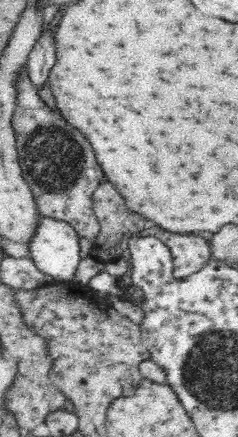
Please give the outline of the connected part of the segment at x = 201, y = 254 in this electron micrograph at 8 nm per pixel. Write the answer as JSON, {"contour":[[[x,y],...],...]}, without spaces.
{"contour":[[[151,220],[147,221],[145,227],[153,228],[145,228],[143,234],[159,236],[163,238],[163,242],[167,242],[174,262],[174,278],[187,278],[202,270],[210,262],[209,242],[205,238],[191,234],[173,234],[155,225]]]}

